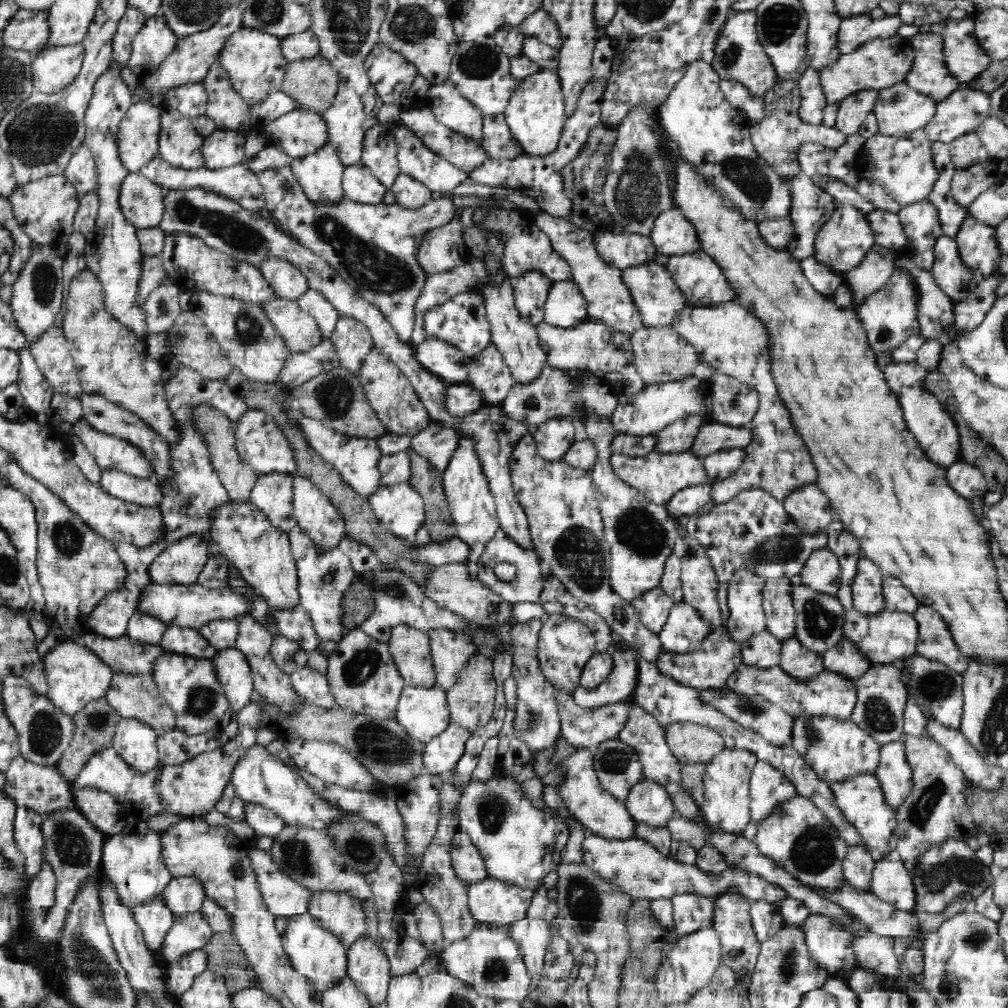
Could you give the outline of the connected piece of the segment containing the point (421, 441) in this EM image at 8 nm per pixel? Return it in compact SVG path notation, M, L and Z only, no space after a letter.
M432 424L411 440L416 452L432 462L434 468L444 474L454 453L460 448L460 439L442 425Z

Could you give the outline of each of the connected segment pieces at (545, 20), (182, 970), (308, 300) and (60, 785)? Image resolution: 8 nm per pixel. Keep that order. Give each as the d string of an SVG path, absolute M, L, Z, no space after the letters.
M538 9L517 27L524 39L534 38L538 42L548 44L553 49L559 50L560 33L558 32L558 27L552 23L552 19L546 15L546 11Z
M203 949L182 956L175 963L166 964L167 988L177 997L192 986L194 977L206 971L206 953Z
M308 292L299 301L302 311L313 316L323 339L331 339L340 324L341 316L324 297L316 292Z
M19 754L10 765L10 772L6 774L6 787L4 793L18 807L27 807L42 816L60 809L61 807L76 808L73 802L73 790L70 782L64 779L55 767L42 766L28 762Z

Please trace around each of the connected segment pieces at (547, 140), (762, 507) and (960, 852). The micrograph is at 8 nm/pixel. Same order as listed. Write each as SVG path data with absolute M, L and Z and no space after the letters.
M542 70L517 86L503 115L512 138L520 145L521 154L542 158L556 152L567 116L565 106L561 84L556 73Z
M758 489L738 493L726 504L714 506L709 512L690 517L686 535L700 541L715 571L717 595L722 618L726 618L727 585L740 569L750 572L765 582L768 580L790 580L801 571L804 560L813 550L826 547L826 536L808 537L801 535L789 522L782 503L774 501L768 493Z
M949 835L942 841L929 845L916 859L911 875L917 894L917 912L940 913L951 899L961 893L971 892L974 897L982 894L990 882L990 868L977 858L964 838Z

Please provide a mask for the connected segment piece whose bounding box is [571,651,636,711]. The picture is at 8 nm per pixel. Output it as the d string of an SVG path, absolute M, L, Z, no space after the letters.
M616 651L613 659L615 667L604 683L585 691L576 688L571 691L572 699L577 705L593 711L632 699L636 688L636 665L632 661L632 655L630 651Z

